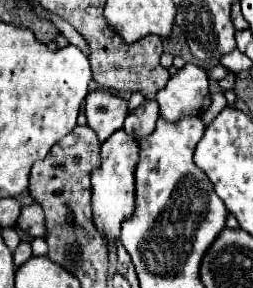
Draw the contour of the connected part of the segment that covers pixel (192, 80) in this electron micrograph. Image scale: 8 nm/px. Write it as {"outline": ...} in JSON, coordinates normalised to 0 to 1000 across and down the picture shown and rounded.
{"outline":[[[731,219],[723,240],[668,274],[660,302],[621,323],[621,358],[628,399],[660,420],[802,399],[834,358],[818,253],[763,219]]]}

